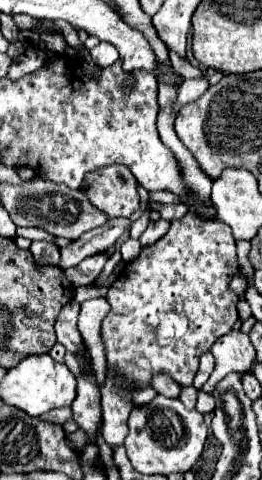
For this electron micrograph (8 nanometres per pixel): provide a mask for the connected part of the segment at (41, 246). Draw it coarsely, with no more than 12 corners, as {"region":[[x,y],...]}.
{"region":[[33,241],[31,253],[39,265],[59,265],[59,247]]}

